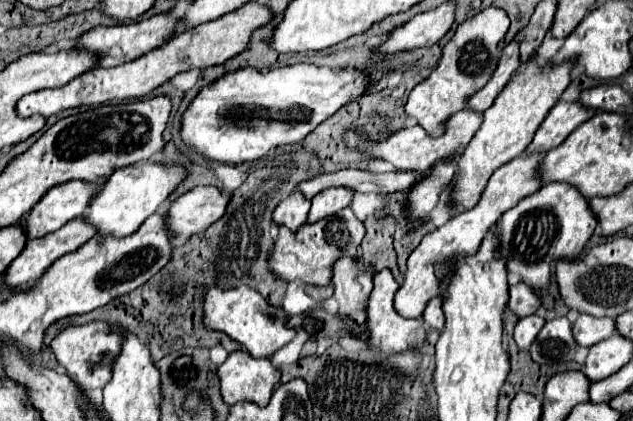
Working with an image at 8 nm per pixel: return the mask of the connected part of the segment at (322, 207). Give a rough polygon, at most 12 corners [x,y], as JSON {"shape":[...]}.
{"shape":[[341,187],[321,191],[311,201],[307,223],[335,215],[353,199]]}

